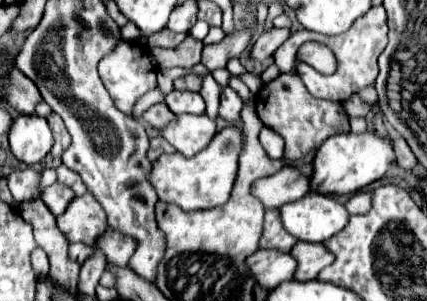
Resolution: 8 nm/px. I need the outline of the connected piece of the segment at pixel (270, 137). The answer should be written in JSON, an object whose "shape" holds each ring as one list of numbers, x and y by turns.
{"shape":[[263,127,259,133,259,141,271,159,283,159,283,139,273,129]]}

